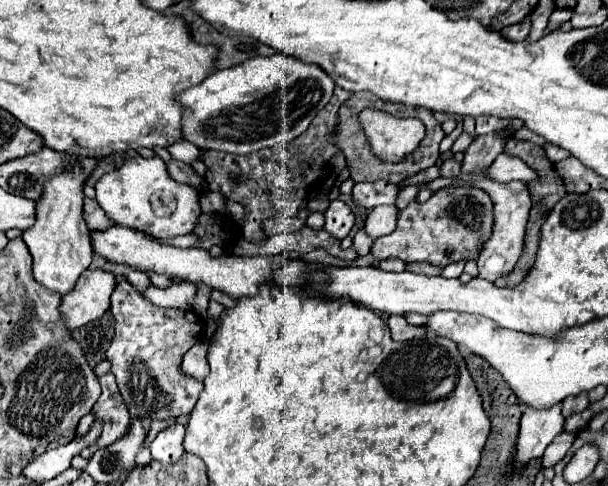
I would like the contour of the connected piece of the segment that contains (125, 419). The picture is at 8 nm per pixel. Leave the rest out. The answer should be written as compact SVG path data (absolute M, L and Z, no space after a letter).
M108 372L108 374L100 376L100 386L102 386L102 394L100 394L98 402L94 404L92 412L96 418L100 418L104 422L104 430L102 430L100 438L96 440L96 444L82 452L82 458L90 458L96 450L122 438L130 424L130 412L126 412L126 406L122 404L122 396L118 396L118 386L114 374Z

